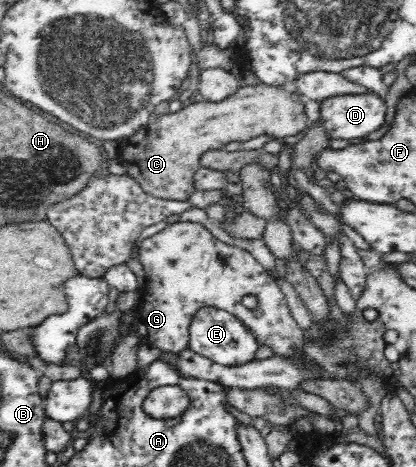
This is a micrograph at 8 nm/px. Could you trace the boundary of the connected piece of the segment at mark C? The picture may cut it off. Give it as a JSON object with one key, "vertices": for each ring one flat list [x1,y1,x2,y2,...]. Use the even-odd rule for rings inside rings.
{"vertices":[[264,85,240,87,232,96,218,102,190,102,179,111,166,113,150,119,134,134,118,141,118,162,126,169,126,174,140,183,144,192,152,196,173,201,187,201,194,194,194,174,201,167,199,158,210,149,222,149,228,142,244,142,256,136,273,136,282,140,294,136,308,127,308,116,304,113,305,99,296,90,288,87]]}

